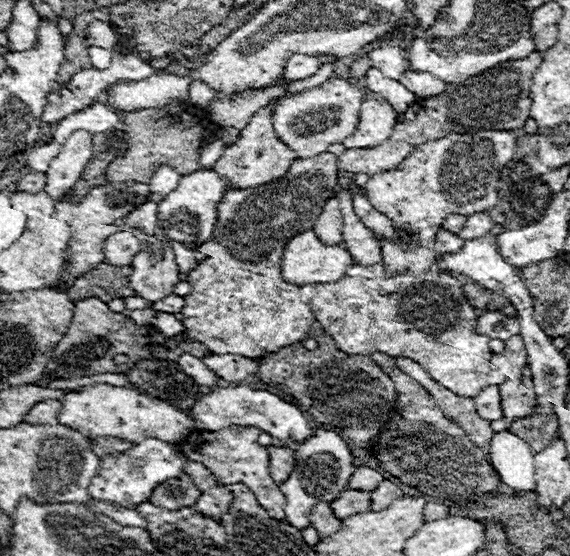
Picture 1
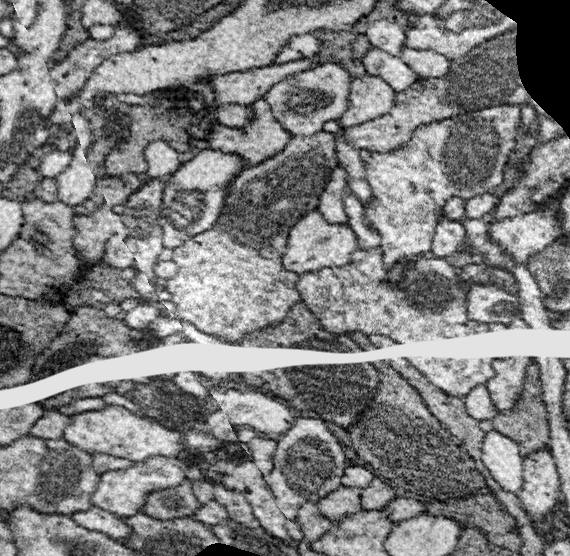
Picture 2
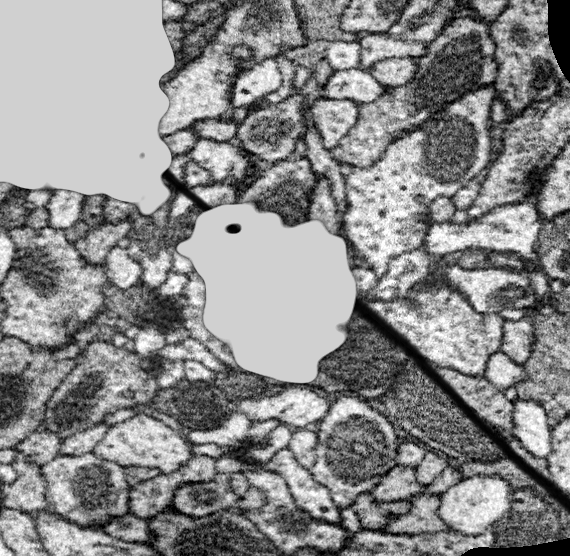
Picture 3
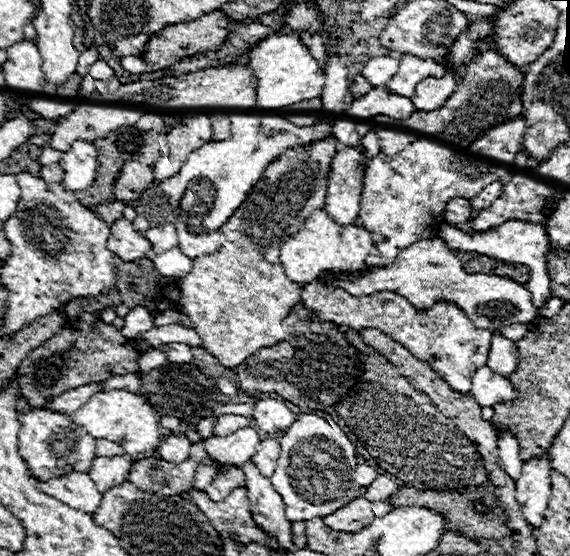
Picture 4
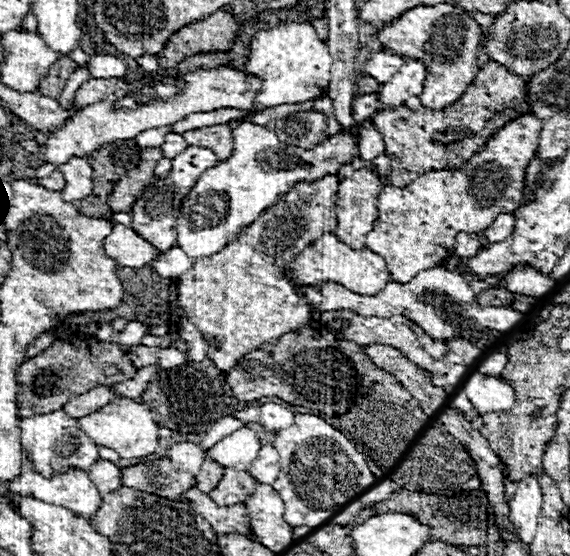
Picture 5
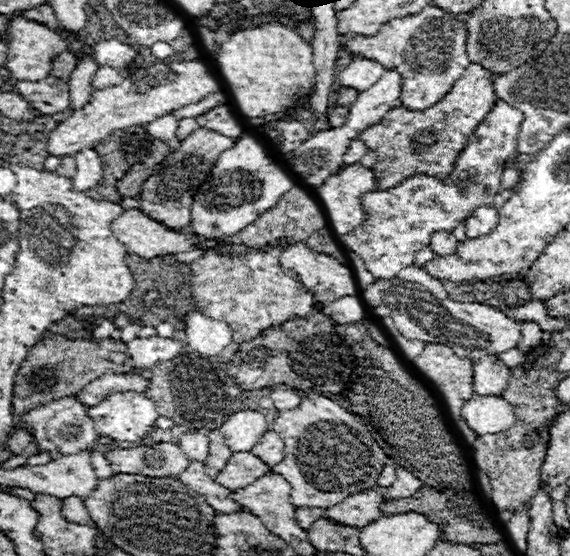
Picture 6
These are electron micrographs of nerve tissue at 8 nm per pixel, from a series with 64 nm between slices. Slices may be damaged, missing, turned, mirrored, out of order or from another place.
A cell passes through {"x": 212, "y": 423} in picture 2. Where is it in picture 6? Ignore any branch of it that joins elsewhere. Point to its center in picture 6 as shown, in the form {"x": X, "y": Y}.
{"x": 286, "y": 399}

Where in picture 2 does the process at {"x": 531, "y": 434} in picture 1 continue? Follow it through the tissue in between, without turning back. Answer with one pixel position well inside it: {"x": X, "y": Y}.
{"x": 529, "y": 425}

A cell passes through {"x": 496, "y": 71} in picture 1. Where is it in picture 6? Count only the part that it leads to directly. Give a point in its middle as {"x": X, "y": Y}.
{"x": 408, "y": 142}

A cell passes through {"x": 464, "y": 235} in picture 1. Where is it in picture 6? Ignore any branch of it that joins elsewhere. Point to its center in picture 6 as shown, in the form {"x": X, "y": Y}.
{"x": 478, "y": 226}

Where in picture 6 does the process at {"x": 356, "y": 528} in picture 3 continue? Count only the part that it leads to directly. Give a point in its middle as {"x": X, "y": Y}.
{"x": 306, "y": 518}

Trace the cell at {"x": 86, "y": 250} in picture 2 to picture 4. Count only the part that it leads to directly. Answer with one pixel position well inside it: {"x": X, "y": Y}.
{"x": 109, "y": 212}

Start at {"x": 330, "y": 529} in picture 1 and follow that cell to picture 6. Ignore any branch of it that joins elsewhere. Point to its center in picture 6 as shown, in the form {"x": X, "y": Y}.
{"x": 326, "y": 536}

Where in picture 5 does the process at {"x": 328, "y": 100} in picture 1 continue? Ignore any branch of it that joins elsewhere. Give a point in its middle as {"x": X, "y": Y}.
{"x": 303, "y": 129}

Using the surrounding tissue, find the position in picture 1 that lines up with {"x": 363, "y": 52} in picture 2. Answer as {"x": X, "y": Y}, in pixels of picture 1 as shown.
{"x": 362, "y": 75}

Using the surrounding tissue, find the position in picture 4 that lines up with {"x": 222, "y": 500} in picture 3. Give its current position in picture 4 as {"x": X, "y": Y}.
{"x": 183, "y": 489}

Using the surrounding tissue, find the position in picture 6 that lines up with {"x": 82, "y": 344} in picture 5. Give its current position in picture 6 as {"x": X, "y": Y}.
{"x": 85, "y": 334}

